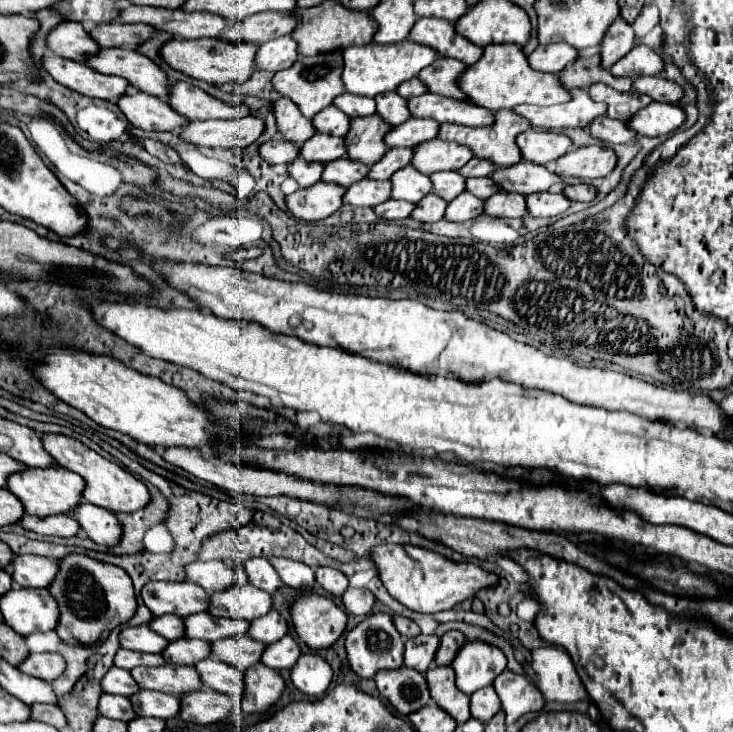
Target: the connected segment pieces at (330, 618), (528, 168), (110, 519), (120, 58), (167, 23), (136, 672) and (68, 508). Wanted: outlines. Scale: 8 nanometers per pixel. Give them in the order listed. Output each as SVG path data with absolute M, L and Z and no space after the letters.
M309 594L291 602L291 618L299 638L311 650L331 648L347 628L349 616L325 596Z
M525 160L509 168L497 168L493 174L493 180L505 192L519 192L525 196L535 192L547 192L551 190L551 186L563 182L559 174L549 172L545 166L525 162Z
M83 502L77 506L75 516L77 516L79 526L85 530L85 534L95 544L111 548L111 546L117 546L121 542L123 528L121 528L121 524L113 512L107 512L99 506Z
M103 48L99 54L91 56L87 64L101 74L123 76L133 88L167 100L167 86L171 86L167 74L137 50Z
M127 6L119 18L119 22L133 24L143 22L151 24L157 30L165 30L175 38L219 38L227 26L225 18L217 14L203 12L185 12L185 10L155 10L151 6Z
M165 664L161 668L137 666L131 670L131 676L145 690L157 690L173 696L183 696L203 688L197 670L189 666L173 666L173 664Z
M29 468L29 470L23 470L23 472L13 474L9 478L7 490L11 490L23 502L27 514L37 516L37 518L47 518L47 516L53 516L53 514L71 514L83 498L85 482L79 474L69 472L65 468L61 468L61 470L59 468L51 468L51 470Z

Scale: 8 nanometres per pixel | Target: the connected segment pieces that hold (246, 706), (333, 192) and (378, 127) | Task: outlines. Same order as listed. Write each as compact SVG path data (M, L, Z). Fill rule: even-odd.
M255 664L245 672L245 696L243 696L243 712L261 714L267 712L273 704L277 704L285 690L285 680L279 672Z
M319 182L287 196L289 212L305 222L319 222L335 214L343 206L345 188L339 184Z
M377 114L351 118L351 130L345 136L349 158L369 166L373 166L373 162L379 162L379 158L383 158L383 154L389 150L383 142L389 130L391 126L383 122L383 118L379 118Z

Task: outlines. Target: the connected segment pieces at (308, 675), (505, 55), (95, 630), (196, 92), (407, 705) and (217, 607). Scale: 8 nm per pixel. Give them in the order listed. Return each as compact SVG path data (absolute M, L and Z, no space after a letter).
M301 654L291 668L291 680L309 698L321 698L333 680L333 670L319 654Z
M491 44L491 46L485 46L485 52L483 52L483 58L475 64L475 66L469 66L461 80L459 80L459 86L461 90L479 106L495 112L495 110L513 110L515 106L519 104L539 104L539 106L551 106L551 104L563 104L563 102L569 102L571 100L571 94L569 90L565 90L565 86L559 82L559 76L555 74L549 74L549 72L539 72L539 70L533 70L527 62L527 56L525 52L515 46L515 44Z
M71 554L61 560L57 578L49 586L49 592L61 610L55 632L69 646L95 646L95 642L103 642L113 628L129 622L137 610L131 578L123 574L121 568L97 562L83 554Z
M177 82L171 86L169 104L175 112L179 112L189 120L209 120L209 118L231 120L231 118L245 118L251 114L249 106L225 104L189 82Z
M403 666L399 670L381 670L375 676L375 682L381 696L387 698L391 706L403 716L421 710L431 700L427 680L415 668Z
M251 584L233 586L223 592L211 594L209 612L217 618L237 618L251 622L271 610L271 594Z

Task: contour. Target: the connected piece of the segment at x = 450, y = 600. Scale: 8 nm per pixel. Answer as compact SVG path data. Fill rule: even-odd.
M379 544L369 550L371 560L377 568L377 576L381 578L387 592L405 604L409 610L435 614L441 610L451 610L455 604L475 596L475 592L483 586L497 584L497 574L487 572L471 562L451 562L431 550L423 550L409 544Z

